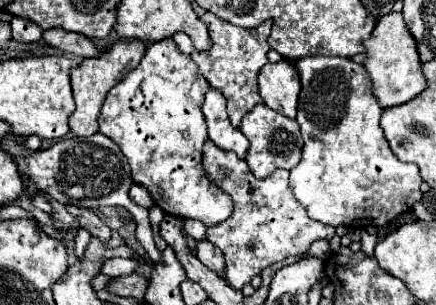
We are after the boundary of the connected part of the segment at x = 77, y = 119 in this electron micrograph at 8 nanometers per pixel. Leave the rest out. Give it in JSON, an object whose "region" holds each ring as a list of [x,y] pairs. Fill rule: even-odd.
{"region":[[[117,41],[109,49],[103,51],[101,59],[85,59],[77,69],[71,71],[71,87],[73,87],[73,97],[77,103],[75,113],[69,119],[71,133],[77,137],[89,137],[97,133],[99,129],[99,115],[101,115],[101,105],[105,101],[105,95],[113,85],[117,85],[129,71],[133,71],[139,61],[145,55],[145,43],[141,41]]]}

